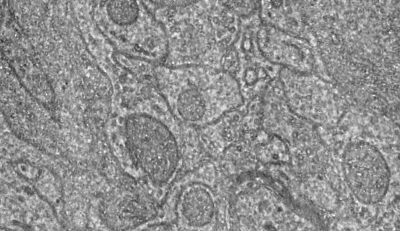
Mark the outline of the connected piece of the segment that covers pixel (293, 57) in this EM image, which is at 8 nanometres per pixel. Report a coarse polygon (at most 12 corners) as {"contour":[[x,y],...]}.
{"contour":[[264,24],[257,44],[280,68],[315,72],[301,36]]}

